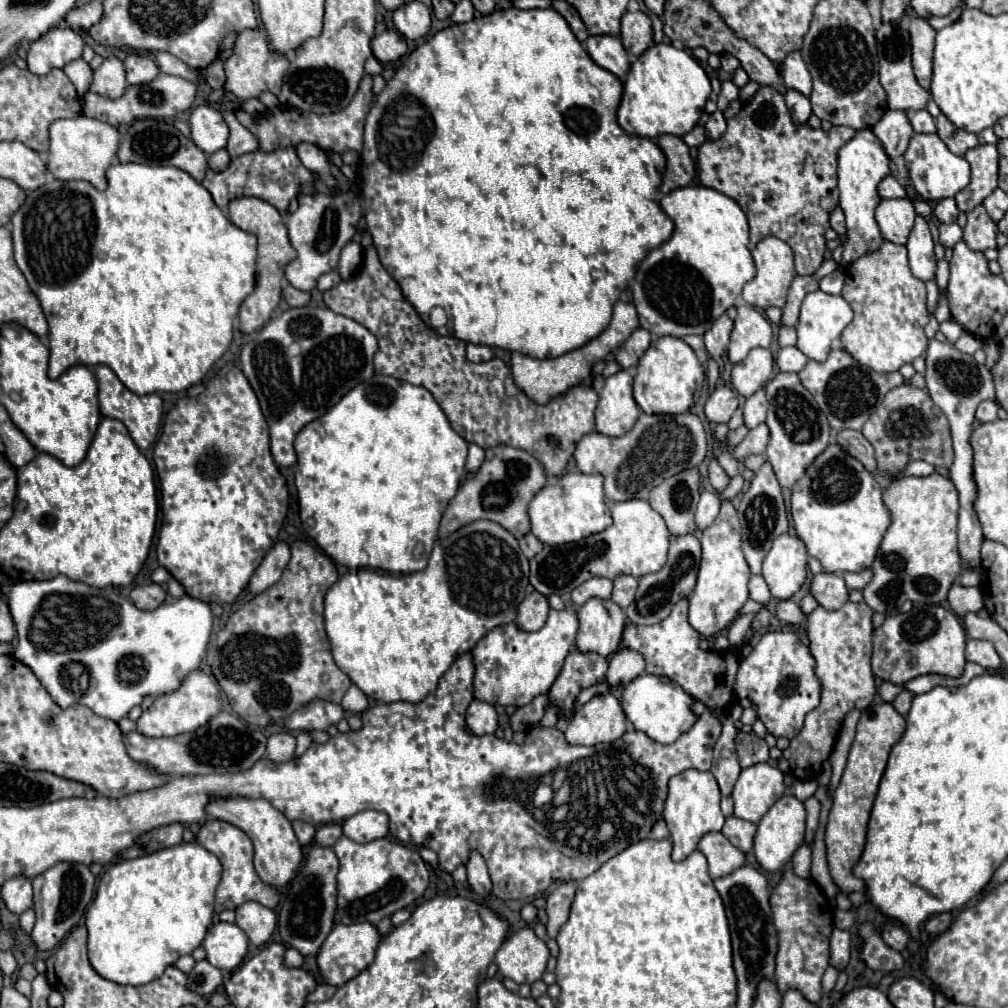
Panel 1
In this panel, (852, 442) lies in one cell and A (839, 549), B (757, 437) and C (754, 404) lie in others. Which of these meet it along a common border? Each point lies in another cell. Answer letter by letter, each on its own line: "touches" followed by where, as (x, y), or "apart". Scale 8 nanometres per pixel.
A: touches (856, 458)
B: apart
C: apart

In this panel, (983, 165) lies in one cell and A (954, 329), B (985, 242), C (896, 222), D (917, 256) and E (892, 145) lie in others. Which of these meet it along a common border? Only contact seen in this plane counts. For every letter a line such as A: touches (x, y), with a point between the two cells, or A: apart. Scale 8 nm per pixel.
A: apart
B: touches (974, 207)
C: apart
D: apart
E: apart

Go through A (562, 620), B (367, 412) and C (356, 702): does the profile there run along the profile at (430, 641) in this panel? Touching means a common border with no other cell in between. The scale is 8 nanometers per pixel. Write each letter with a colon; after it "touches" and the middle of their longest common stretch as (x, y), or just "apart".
A: touches (490, 630)
B: touches (432, 549)
C: touches (362, 691)

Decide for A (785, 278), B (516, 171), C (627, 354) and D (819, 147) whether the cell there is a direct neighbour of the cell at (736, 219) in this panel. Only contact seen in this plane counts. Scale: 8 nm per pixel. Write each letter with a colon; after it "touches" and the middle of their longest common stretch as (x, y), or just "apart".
A: touches (753, 276)
B: touches (657, 246)
C: touches (647, 330)
D: touches (739, 205)

